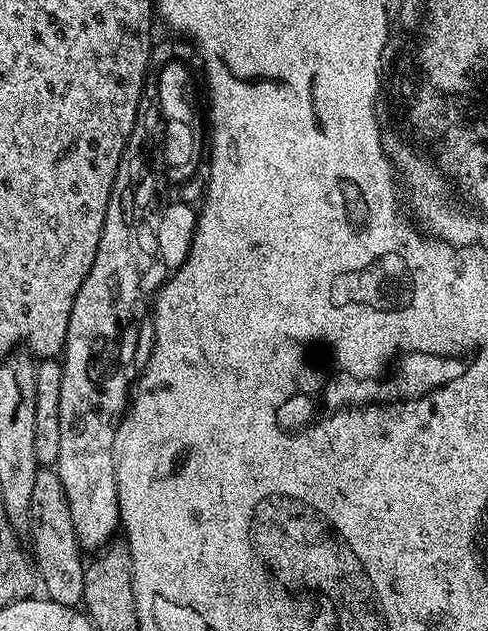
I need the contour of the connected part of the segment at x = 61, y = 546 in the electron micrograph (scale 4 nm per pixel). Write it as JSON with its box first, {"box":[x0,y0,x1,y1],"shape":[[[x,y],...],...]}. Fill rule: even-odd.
{"box":[29,468,84,608],"shape":[[[39,468],[33,485],[30,508],[29,545],[40,586],[45,597],[56,604],[75,608],[82,606],[84,596],[84,551],[76,540],[72,526],[72,512],[68,512],[68,496],[64,496],[64,484],[60,484],[57,469]],[[34,545],[34,550],[33,546]]]}

